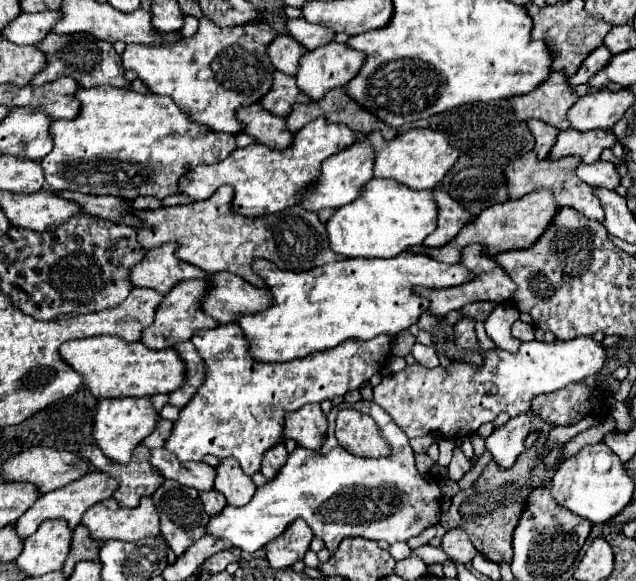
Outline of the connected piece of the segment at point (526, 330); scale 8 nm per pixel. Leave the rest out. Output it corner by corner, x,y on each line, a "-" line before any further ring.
516,321
516,339
520,341
530,341
534,339
534,325
530,323
524,323
524,321

